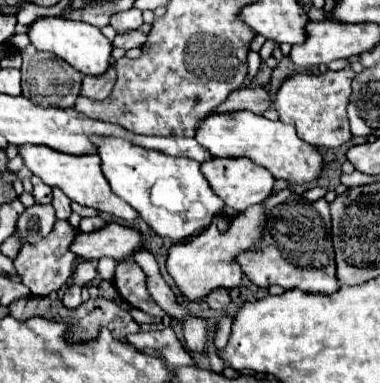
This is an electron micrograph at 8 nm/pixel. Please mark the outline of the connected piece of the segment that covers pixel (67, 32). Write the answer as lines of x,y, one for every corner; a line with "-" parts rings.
41,17
37,19
29,29
31,45
39,51
49,51
63,61
67,61
71,67
81,71
83,75
103,75
111,65
111,43
109,39
95,27
85,25
81,21
67,21
61,17

